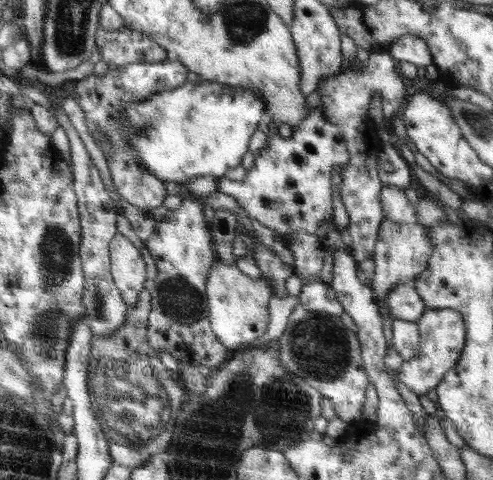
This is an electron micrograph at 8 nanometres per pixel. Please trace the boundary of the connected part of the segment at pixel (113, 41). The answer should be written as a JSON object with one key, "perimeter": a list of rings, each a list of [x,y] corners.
{"perimeter":[[[123,26],[114,31],[96,29],[96,48],[100,54],[100,60],[108,66],[108,70],[114,70],[118,66],[136,64],[138,62],[162,62],[169,55],[162,46],[152,42],[142,33],[132,31]]]}

